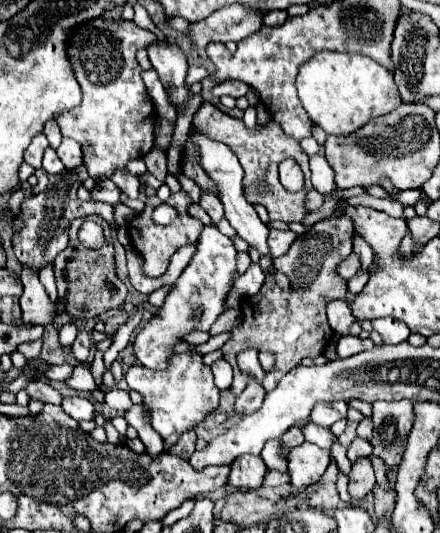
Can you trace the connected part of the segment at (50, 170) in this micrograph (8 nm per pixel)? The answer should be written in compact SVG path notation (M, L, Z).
M52 147L46 149L46 153L44 153L44 161L42 161L42 167L44 167L44 171L46 171L48 175L56 175L56 173L64 171L64 163L58 159L58 155L56 155L56 151L54 151Z

